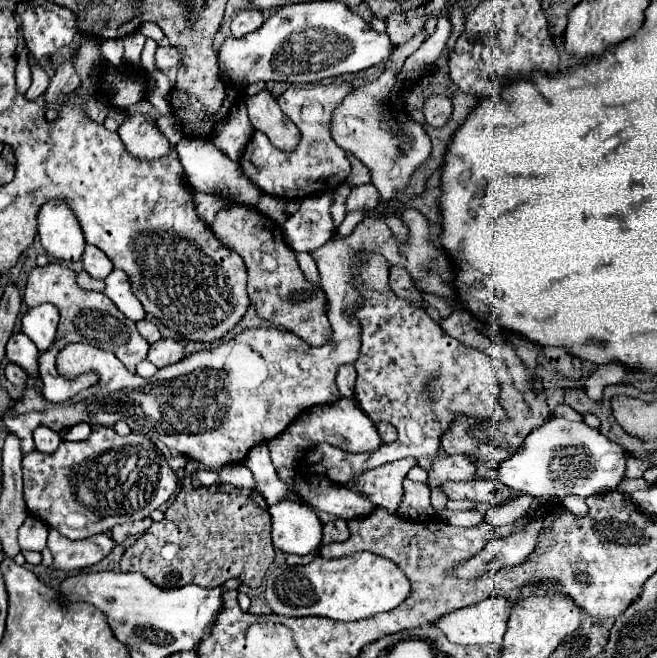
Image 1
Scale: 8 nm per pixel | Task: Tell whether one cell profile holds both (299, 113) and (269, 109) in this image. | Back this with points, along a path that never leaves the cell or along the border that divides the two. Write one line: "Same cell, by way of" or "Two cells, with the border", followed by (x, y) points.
Two cells, with the border (254, 131), (266, 134), (271, 144), (279, 150), (292, 152), (297, 148), (300, 140), (298, 128), (281, 110), (277, 99)

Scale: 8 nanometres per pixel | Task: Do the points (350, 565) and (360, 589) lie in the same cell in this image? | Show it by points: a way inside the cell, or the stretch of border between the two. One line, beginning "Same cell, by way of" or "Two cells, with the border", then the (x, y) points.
Same cell, by way of (353, 581)

